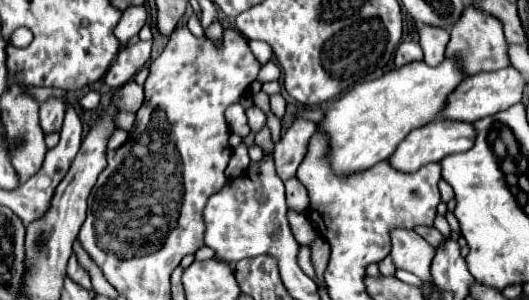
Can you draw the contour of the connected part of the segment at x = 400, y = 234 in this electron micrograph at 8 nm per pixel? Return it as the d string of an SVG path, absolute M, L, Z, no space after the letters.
M405 229L393 231L391 257L399 269L411 271L419 275L423 281L433 283L433 277L429 271L433 255L435 255L435 249L415 231L405 231Z

